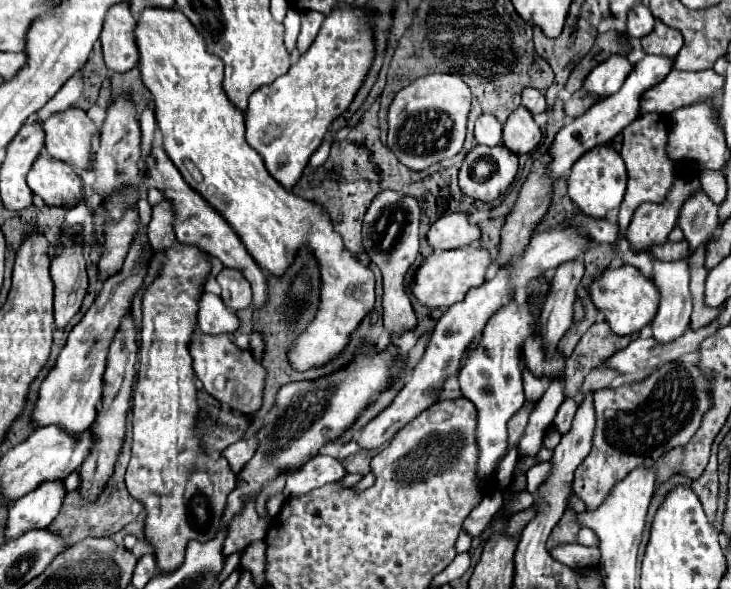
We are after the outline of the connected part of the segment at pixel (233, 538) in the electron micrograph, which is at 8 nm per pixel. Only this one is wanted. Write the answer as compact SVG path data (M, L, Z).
M249 502L249 506L245 506L245 512L241 512L241 516L235 516L233 522L229 522L229 534L225 536L223 544L225 556L245 548L255 540L263 540L267 528L269 524L257 514L255 502Z

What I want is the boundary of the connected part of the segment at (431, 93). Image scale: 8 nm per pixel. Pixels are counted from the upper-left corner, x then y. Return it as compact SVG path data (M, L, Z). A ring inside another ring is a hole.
M427 74L397 92L389 108L387 146L401 164L411 170L425 170L435 162L461 152L471 108L471 92L457 74Z

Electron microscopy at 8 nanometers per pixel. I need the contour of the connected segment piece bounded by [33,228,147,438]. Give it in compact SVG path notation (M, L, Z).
M139 228L139 234L125 258L125 264L119 274L107 278L103 282L103 288L95 300L95 304L87 310L83 320L69 332L67 344L61 350L55 366L49 370L47 378L41 384L39 398L33 408L33 426L49 426L55 424L59 428L65 428L65 434L79 436L81 432L89 430L95 416L97 416L97 404L101 400L101 376L105 372L105 356L107 348L117 332L117 326L121 324L121 316L127 314L127 308L133 302L133 296L143 284L143 278L147 274L147 266L139 262L143 254L143 242L147 242L145 232Z

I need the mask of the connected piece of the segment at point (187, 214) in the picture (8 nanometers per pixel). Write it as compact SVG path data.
M155 146L151 156L153 156L153 162L155 162L153 168L149 170L151 184L163 192L165 200L171 200L171 204L173 204L173 212L175 212L173 230L175 230L177 240L183 242L183 244L197 244L197 246L205 248L209 254L213 254L215 258L219 258L227 268L241 270L243 276L251 282L253 306L263 308L267 304L267 276L265 276L265 272L261 272L261 268L255 264L255 260L249 256L249 252L245 250L245 246L241 244L241 240L237 238L233 228L195 190L191 190L185 184L183 176L177 172L173 162L165 154L163 146Z

